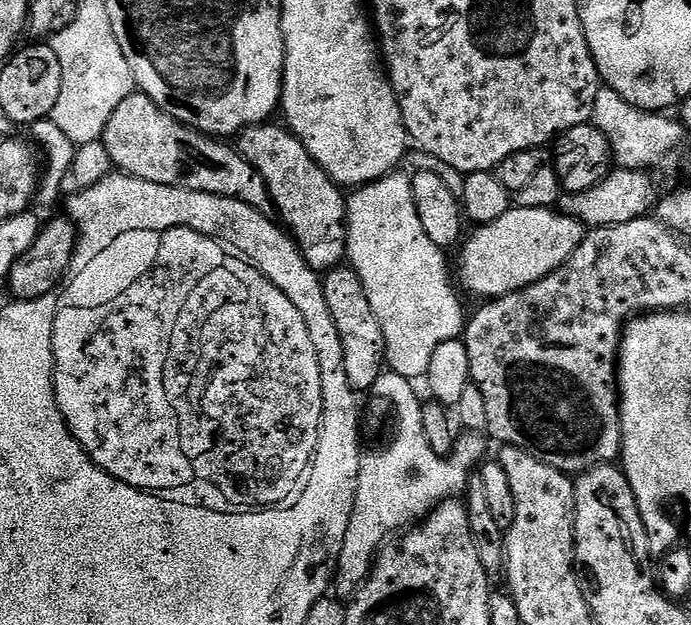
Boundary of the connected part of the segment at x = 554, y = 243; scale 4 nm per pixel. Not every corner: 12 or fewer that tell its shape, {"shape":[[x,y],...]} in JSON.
{"shape":[[513,207],[459,249],[459,287],[495,298],[561,268],[586,228]]}

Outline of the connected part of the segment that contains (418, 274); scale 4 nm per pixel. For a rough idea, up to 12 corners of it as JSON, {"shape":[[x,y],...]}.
{"shape":[[412,176],[347,197],[347,263],[386,364],[427,377],[466,311]]}

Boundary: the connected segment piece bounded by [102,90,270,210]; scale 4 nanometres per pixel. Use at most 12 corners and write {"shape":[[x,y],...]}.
{"shape":[[139,90],[110,114],[113,169],[269,207],[231,143],[180,124]]}

